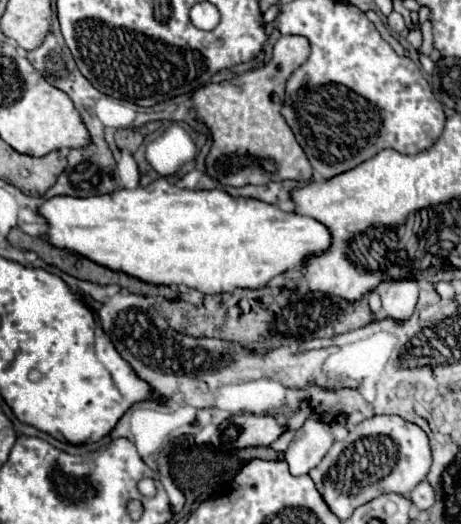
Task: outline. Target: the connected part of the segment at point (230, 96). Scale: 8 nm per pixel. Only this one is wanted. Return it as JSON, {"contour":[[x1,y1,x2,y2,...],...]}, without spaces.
{"contour":[[302,35,280,37,274,45,274,57,266,67,248,71,230,81,208,83,192,95,192,109,196,111,198,121,202,121,212,135,212,147,206,157,206,173,212,179,218,179,222,185,228,185,228,187,264,185,268,181,284,181,284,179,310,181,312,167,302,147,296,143,290,127,284,123,280,115,280,109,284,103,284,83,288,75,308,59,308,55,310,55,310,43,306,37]]}

